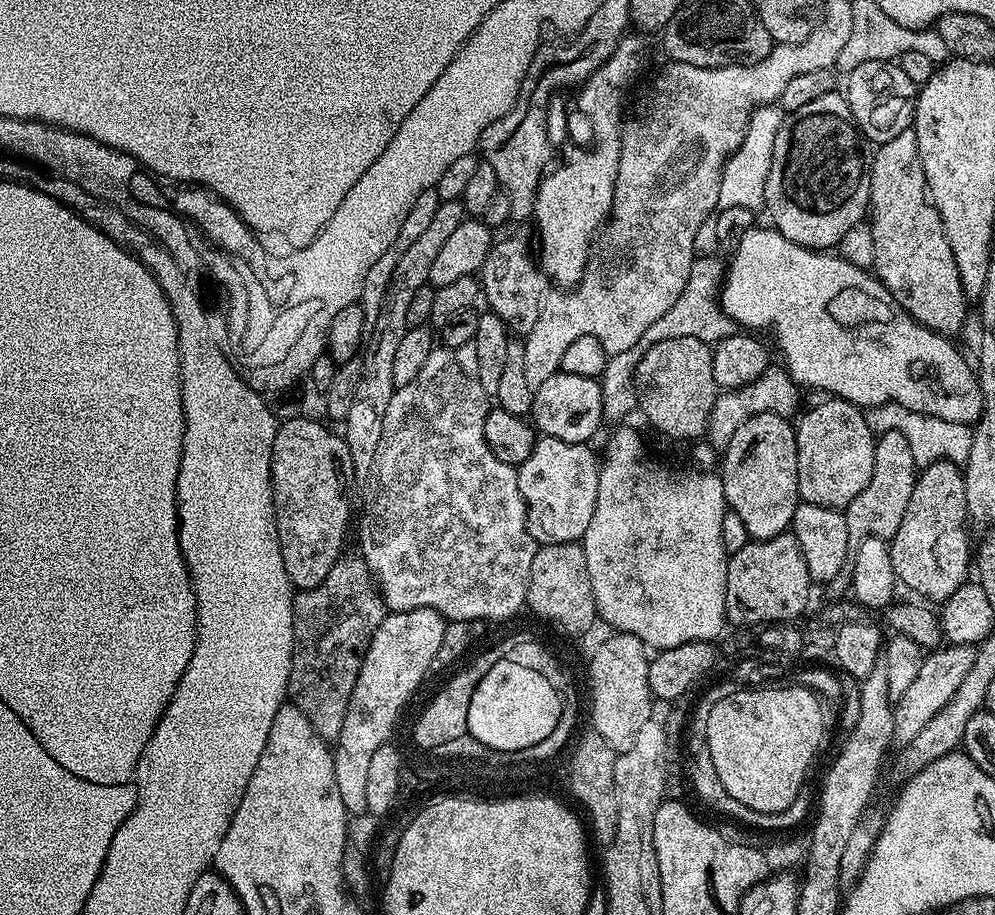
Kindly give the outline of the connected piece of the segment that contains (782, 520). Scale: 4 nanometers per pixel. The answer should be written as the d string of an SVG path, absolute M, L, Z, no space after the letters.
M773 412L746 418L728 447L723 449L724 502L742 518L752 540L769 540L792 527L794 510L801 504L798 490L798 446L793 421Z

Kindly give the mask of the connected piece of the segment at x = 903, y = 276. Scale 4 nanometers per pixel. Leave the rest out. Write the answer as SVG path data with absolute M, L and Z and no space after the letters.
M909 126L898 134L898 138L890 138L890 142L879 145L875 149L872 161L872 177L870 178L870 223L874 234L874 262L872 268L877 280L881 280L894 294L894 298L925 328L939 332L949 338L964 324L968 316L970 301L964 294L962 278L958 274L958 262L954 262L954 250L946 238L946 230L942 226L942 218L932 204L928 195L928 183L922 170L922 162L918 158L918 138L915 127Z

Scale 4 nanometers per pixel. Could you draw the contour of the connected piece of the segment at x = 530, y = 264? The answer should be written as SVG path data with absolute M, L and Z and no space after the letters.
M508 236L505 240L497 239L488 252L486 262L480 267L478 279L483 299L488 299L487 307L502 318L509 333L516 338L528 336L530 330L534 330L534 322L538 322L538 314L542 314L544 297L550 292L550 281L527 238Z

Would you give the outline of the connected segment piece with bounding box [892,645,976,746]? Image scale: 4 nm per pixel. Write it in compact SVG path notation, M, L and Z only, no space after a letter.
M971 645L942 646L925 655L922 669L914 678L914 683L893 705L893 741L900 746L909 744L935 714L944 709L947 702L957 693L970 667L974 664L976 651Z

